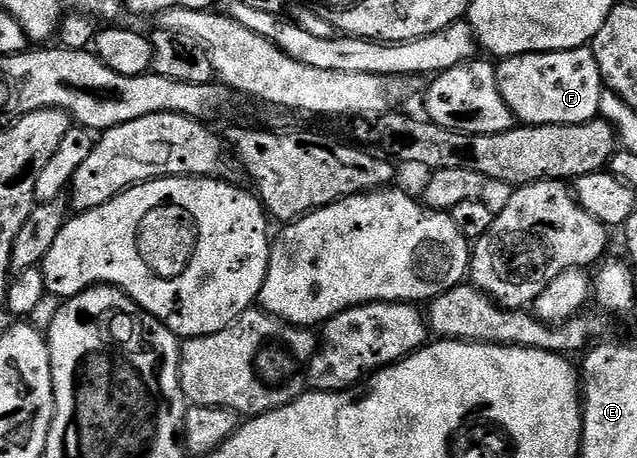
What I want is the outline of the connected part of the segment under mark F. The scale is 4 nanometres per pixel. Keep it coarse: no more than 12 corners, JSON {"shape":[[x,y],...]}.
{"shape":[[591,47],[496,64],[521,125],[600,116],[606,85]]}

